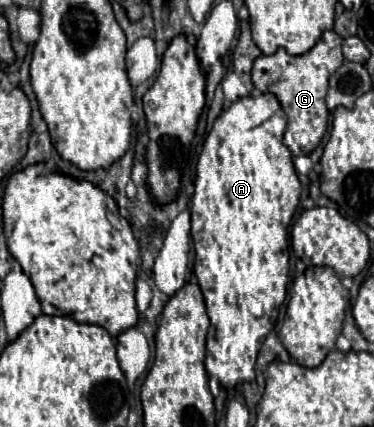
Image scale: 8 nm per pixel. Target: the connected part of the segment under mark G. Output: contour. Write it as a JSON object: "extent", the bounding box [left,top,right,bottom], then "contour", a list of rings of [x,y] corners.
{"extent":[251,30,343,156],"contour":[[[327,30],[307,54],[291,56],[283,48],[279,48],[271,56],[259,56],[253,64],[251,76],[255,88],[259,88],[261,92],[273,92],[279,98],[283,112],[287,114],[287,132],[283,142],[293,152],[293,156],[311,154],[319,146],[327,130],[329,110],[325,106],[325,96],[331,74],[343,64],[341,44],[343,38],[337,32]]]}

